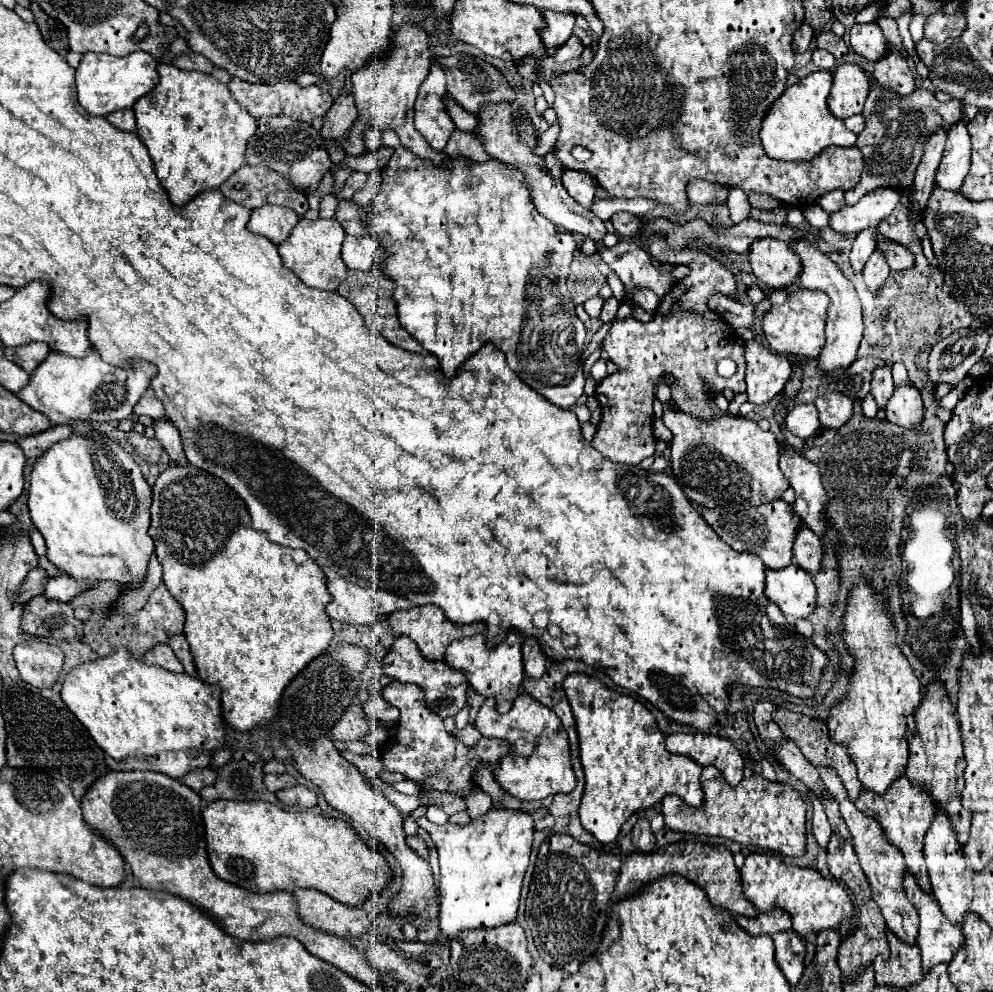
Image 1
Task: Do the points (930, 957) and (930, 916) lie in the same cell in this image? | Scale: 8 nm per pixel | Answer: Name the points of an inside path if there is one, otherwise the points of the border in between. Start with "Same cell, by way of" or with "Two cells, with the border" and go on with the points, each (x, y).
Same cell, by way of (929, 937)

